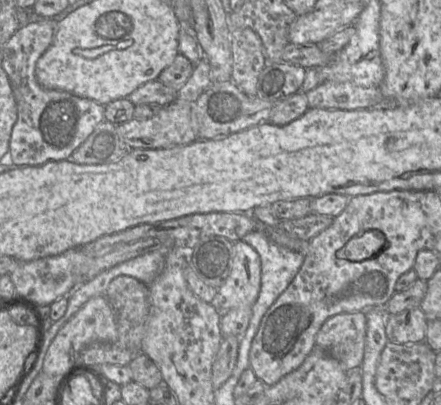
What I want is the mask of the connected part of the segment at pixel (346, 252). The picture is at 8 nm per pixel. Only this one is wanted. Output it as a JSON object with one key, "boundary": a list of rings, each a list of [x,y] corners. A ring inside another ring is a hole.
{"boundary":[[[368,230],[352,237],[338,252],[338,257],[354,262],[363,261],[380,253],[385,244],[385,235],[380,230]]]}

